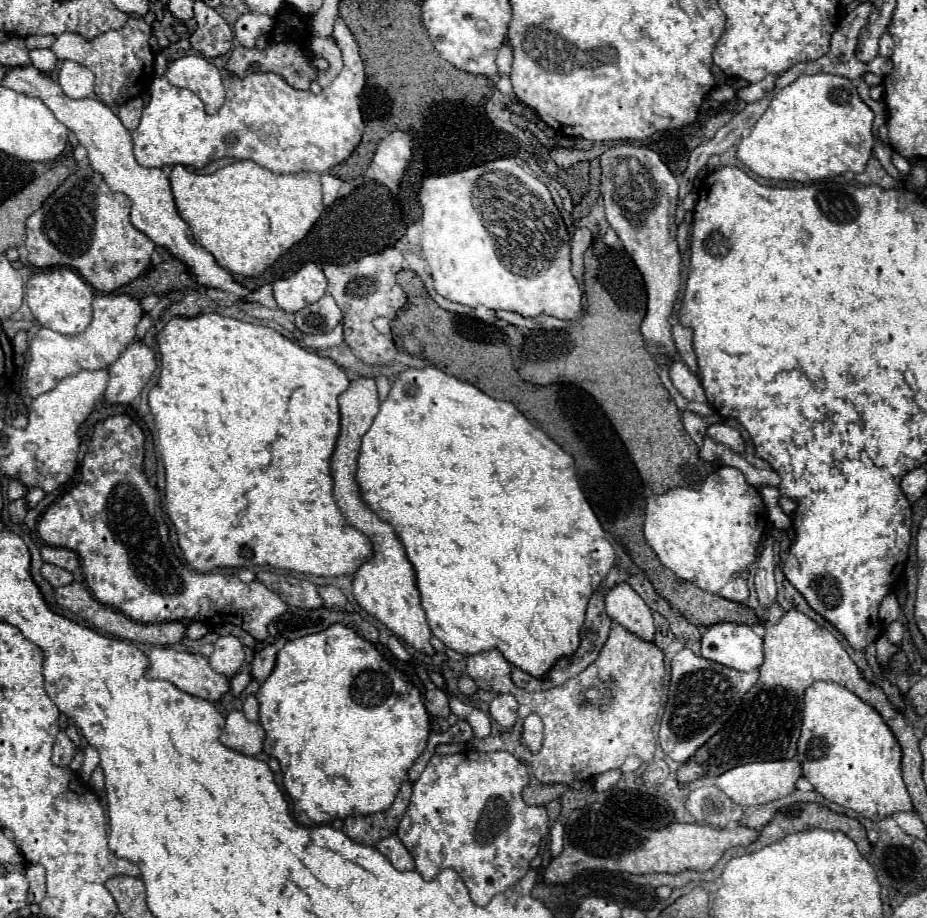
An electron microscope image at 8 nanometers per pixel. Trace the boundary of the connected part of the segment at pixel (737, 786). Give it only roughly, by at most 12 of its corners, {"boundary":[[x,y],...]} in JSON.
{"boundary":[[796,760],[752,762],[716,778],[736,804],[764,806],[796,790]]}

